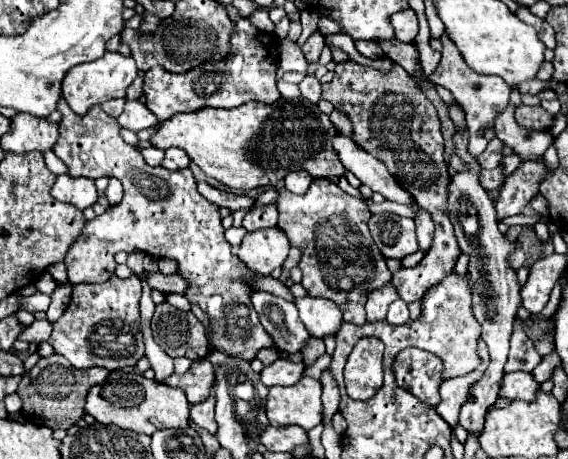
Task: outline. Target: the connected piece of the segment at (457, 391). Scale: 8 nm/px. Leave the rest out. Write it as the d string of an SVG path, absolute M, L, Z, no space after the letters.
M482 341L478 343L478 353L480 353L480 357L482 357L482 365L480 365L476 371L472 371L472 373L468 373L468 375L464 375L464 377L446 379L446 381L440 385L440 397L442 397L442 401L440 401L434 409L438 411L438 415L440 415L450 427L458 425L458 411L460 411L462 403L466 401L468 389L470 389L470 385L472 385L474 381L478 381L478 379L482 377L486 365L488 365L486 345L484 345Z

